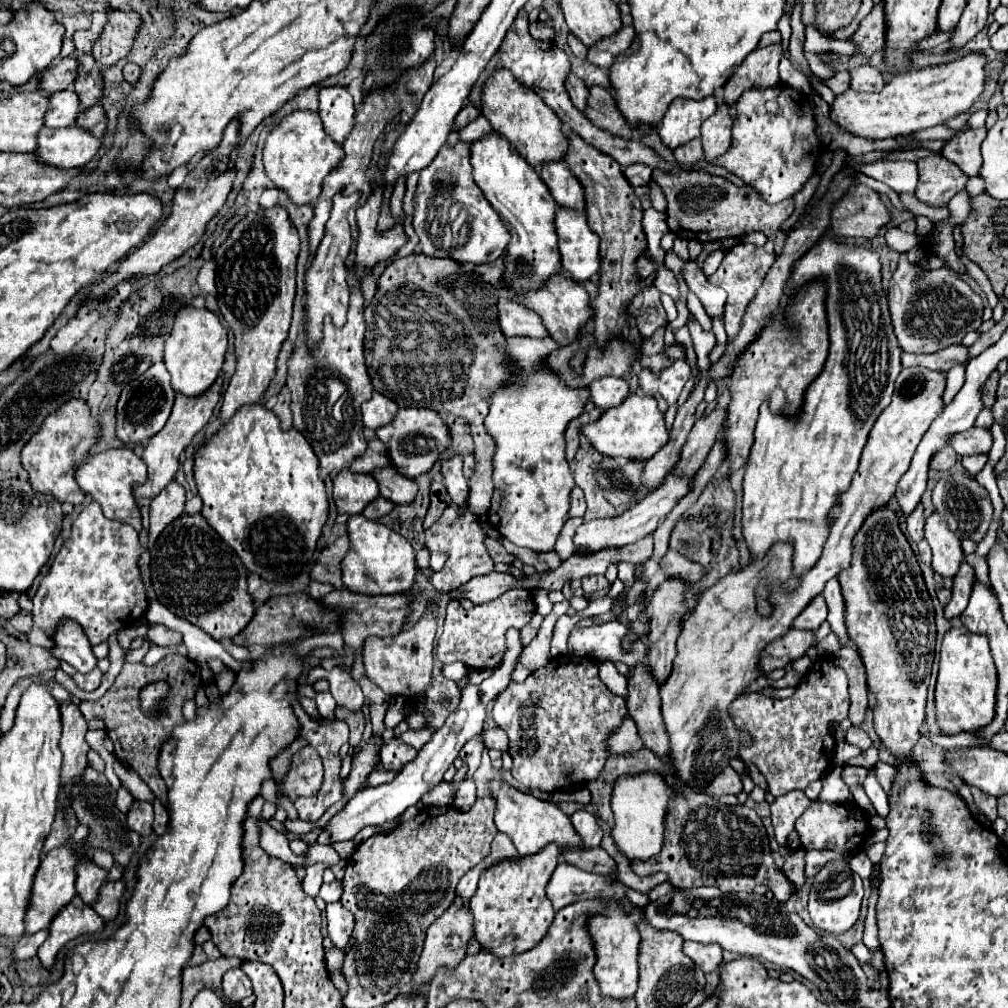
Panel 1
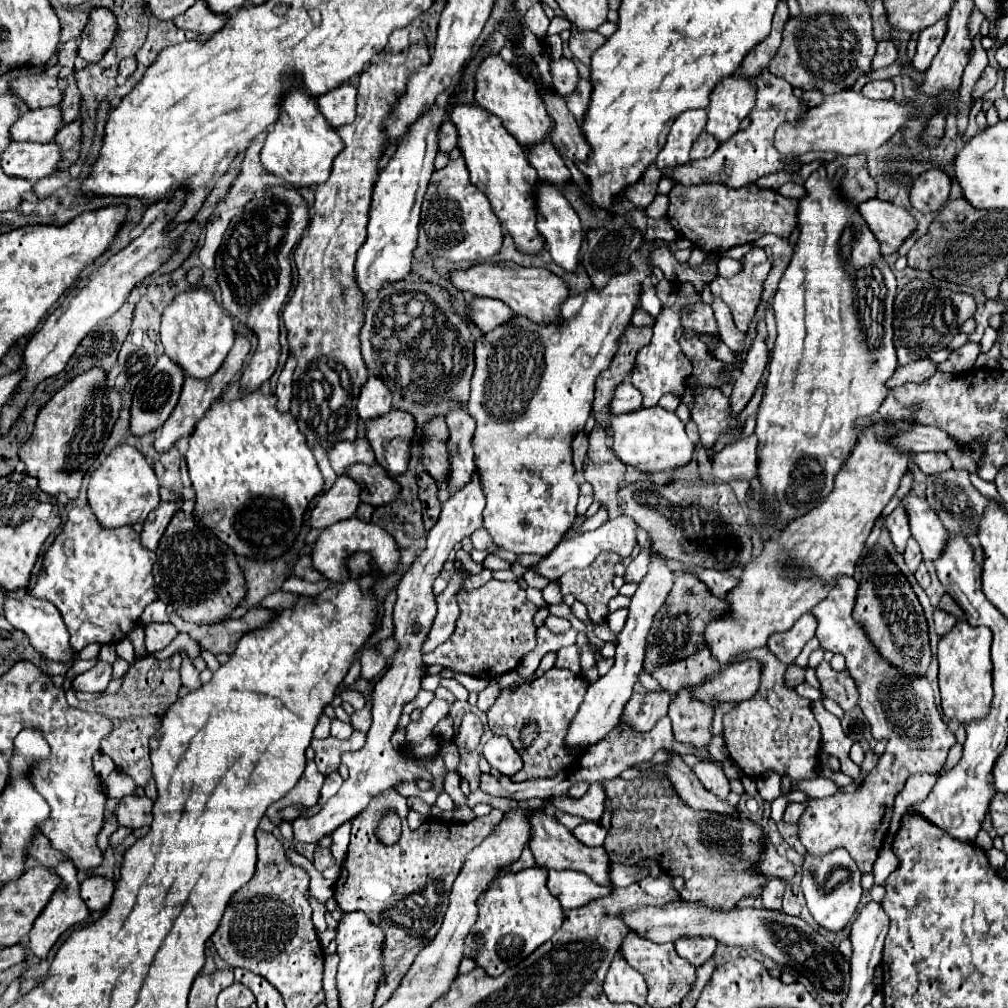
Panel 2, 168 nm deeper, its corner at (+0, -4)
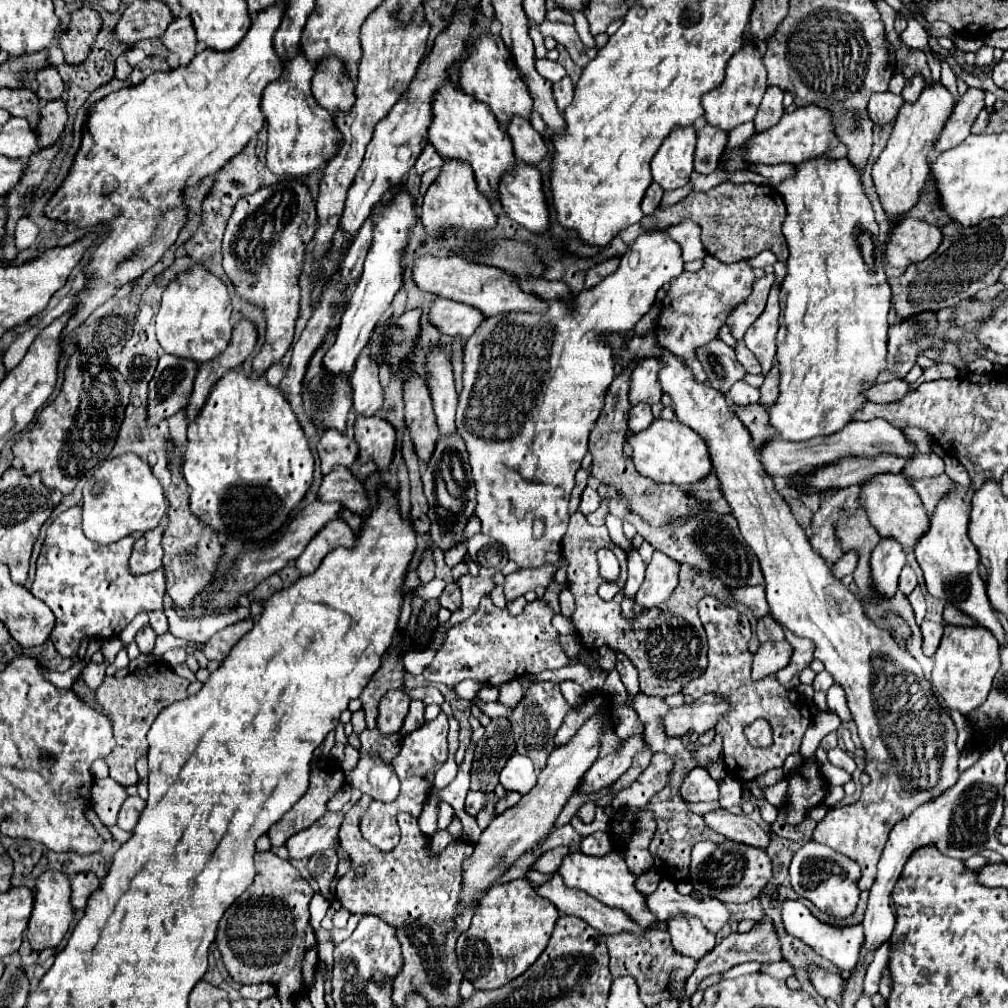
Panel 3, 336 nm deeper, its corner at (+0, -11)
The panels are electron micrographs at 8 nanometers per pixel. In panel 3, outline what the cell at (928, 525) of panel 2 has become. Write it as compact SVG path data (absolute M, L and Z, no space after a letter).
M885 473L865 481L861 491L861 503L865 505L869 521L879 531L879 535L894 538L903 546L914 548L917 537L921 537L925 529L929 529L929 515L925 513L925 507L921 505L921 499L917 497L913 485L901 473Z

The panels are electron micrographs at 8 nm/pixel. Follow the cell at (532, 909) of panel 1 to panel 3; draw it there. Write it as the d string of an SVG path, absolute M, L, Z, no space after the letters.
M525 877L493 885L493 889L489 889L479 901L469 929L457 939L457 957L463 977L469 979L475 989L485 991L497 989L519 977L545 951L557 917L559 913L555 905L537 895L533 883Z

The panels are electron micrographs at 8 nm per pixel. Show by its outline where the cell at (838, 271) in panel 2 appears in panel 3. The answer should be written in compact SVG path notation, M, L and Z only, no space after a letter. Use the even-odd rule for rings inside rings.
M819 157L805 161L797 165L797 175L785 179L777 191L787 205L783 235L789 245L789 271L781 283L779 295L779 397L767 413L769 425L781 439L809 441L811 437L837 433L853 421L853 415L867 403L865 389L871 389L879 373L887 369L887 315L893 293L883 269L883 249L879 251L879 227L871 203L861 187L857 169L847 159L827 161L825 157ZM861 233L873 237L873 265L863 261L857 241L857 235Z

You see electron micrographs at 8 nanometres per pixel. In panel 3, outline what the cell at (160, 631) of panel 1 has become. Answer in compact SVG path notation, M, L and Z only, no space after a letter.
M143 627L143 629L137 633L135 643L139 645L139 649L141 649L143 655L149 655L149 653L153 651L153 647L155 647L155 639L157 639L157 633L155 633L151 627Z

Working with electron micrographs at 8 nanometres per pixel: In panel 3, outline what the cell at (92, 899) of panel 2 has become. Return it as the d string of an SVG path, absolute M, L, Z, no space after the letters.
M79 873L71 879L71 889L73 889L73 895L71 895L71 903L75 909L85 909L87 907L87 901L89 897L101 887L99 879L95 873Z

